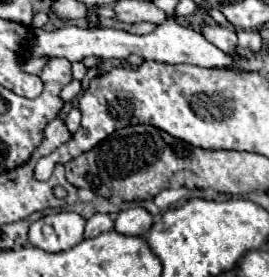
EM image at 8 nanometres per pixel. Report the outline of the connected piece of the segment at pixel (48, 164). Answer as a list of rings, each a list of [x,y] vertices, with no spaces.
[[[51,156],[41,158],[41,160],[37,162],[37,166],[35,166],[35,176],[37,176],[39,180],[47,180],[47,178],[51,176],[51,172],[53,172],[53,166],[55,166],[55,162],[51,160]]]

